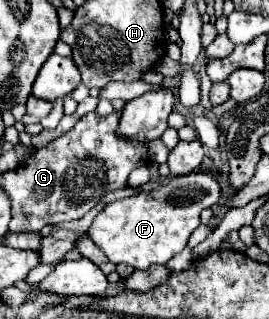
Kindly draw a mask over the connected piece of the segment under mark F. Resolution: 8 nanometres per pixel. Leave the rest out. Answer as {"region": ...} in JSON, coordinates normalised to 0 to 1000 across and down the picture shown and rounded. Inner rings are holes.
{"region":[[[710,539],[621,571],[599,596],[524,602],[487,621],[457,621],[390,646],[390,658],[346,690],[323,734],[346,765],[420,821],[480,828],[494,840],[554,840],[569,828],[613,828],[695,765],[710,727],[740,708],[740,671],[755,652],[784,652],[822,614],[822,577],[770,539]]]}

